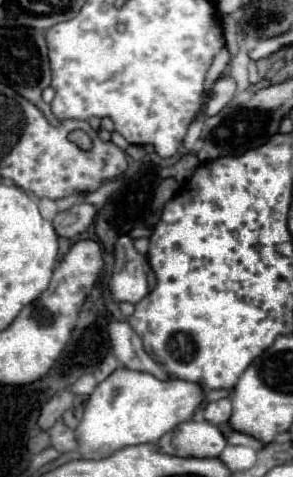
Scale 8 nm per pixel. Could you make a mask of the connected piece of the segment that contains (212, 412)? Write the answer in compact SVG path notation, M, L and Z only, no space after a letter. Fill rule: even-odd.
M222 398L222 400L216 400L212 404L206 406L204 410L204 418L212 424L222 424L222 422L228 422L232 416L232 404L230 404L230 398Z

